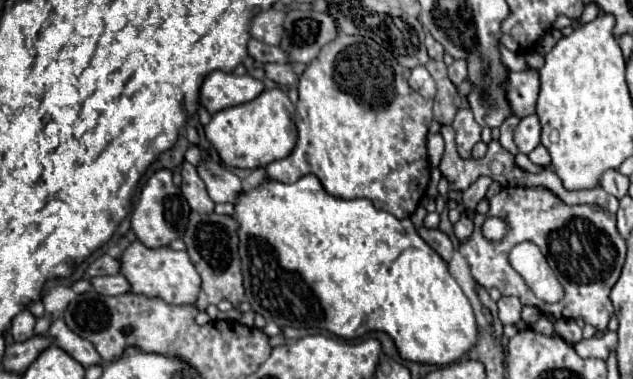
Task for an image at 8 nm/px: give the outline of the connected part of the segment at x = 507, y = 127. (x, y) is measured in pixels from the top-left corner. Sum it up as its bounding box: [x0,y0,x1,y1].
[499,116,519,154]

